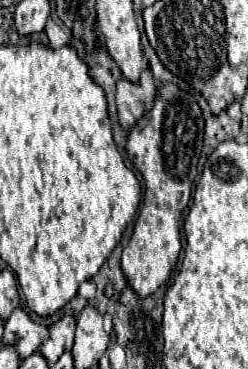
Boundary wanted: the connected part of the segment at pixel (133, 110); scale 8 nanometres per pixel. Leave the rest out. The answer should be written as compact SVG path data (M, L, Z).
M146 69L138 83L130 83L126 79L118 81L116 91L116 107L118 107L118 121L124 131L132 129L148 109L152 109L152 101L156 99L156 87L152 81L150 69Z

